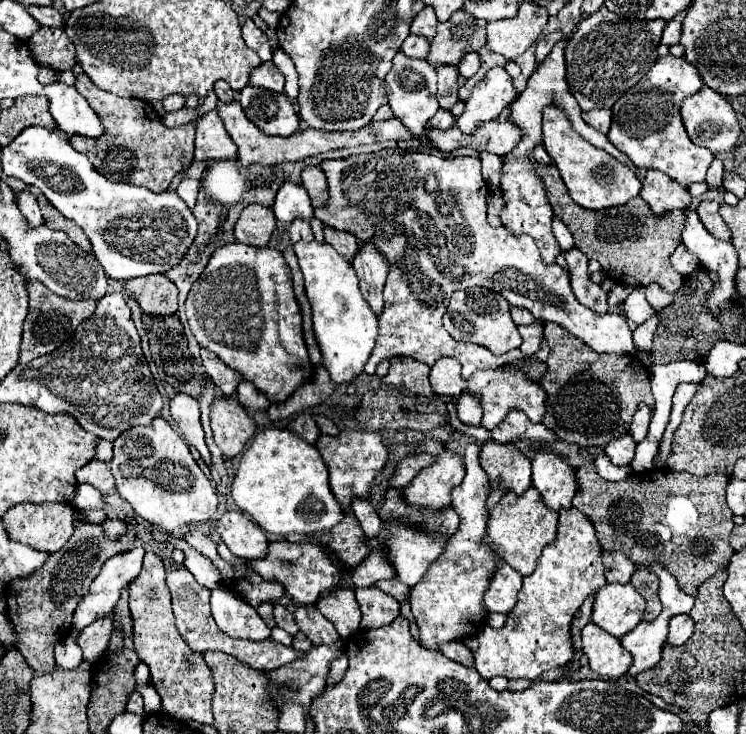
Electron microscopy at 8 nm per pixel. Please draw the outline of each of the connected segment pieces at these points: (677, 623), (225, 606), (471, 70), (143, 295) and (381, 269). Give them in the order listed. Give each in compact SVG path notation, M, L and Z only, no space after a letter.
M680 614L670 618L670 632L668 632L668 644L672 646L682 646L690 634L694 632L694 622L688 618L688 614Z
M226 587L211 591L210 608L218 628L230 638L265 640L270 637L271 629L262 622L258 612L246 606L246 602L238 602L238 596Z
M468 52L460 64L458 64L458 72L464 76L464 78L472 78L480 68L480 56L478 52Z
M164 274L132 278L126 290L138 300L142 312L154 316L170 316L178 310L178 290Z
M362 244L362 250L356 254L354 262L352 262L356 276L360 280L360 292L364 296L364 300L370 304L372 312L376 316L382 314L384 302L382 302L382 286L386 282L386 260L382 258L382 254L378 254L378 250L370 244Z

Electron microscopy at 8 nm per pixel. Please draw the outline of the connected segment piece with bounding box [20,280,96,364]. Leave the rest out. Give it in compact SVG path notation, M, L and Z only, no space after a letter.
M30 280L28 282L28 294L30 294L30 312L24 322L24 336L22 336L22 352L20 352L20 364L28 364L38 356L54 352L58 346L62 346L72 332L78 328L78 324L86 318L90 318L96 310L94 300L68 300L52 290L48 290L42 282Z

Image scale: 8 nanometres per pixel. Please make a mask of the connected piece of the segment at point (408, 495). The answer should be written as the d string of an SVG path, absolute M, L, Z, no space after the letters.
M434 440L424 442L422 450L434 454L436 462L418 472L414 482L404 488L402 498L416 508L444 510L446 506L450 506L452 488L458 486L464 478L464 462Z

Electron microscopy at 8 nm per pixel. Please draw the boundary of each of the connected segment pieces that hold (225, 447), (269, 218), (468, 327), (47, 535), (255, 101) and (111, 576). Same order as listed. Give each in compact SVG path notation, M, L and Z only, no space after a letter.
M236 394L230 398L216 398L210 420L214 442L230 458L238 456L256 432L254 420L246 414L244 406L238 406Z
M250 204L242 210L234 228L234 236L242 244L262 248L262 246L268 246L274 228L276 228L276 216L272 208Z
M480 286L458 290L452 294L448 310L444 314L444 328L454 340L484 346L492 354L504 354L512 348L520 348L522 344L518 328L510 318L510 304L498 292Z
M42 502L42 504L16 504L14 508L10 508L2 520L6 522L6 530L10 530L10 538L28 544L40 552L56 552L60 550L70 534L74 532L74 510L72 506L60 504L60 502Z
M246 86L240 90L238 102L244 108L248 120L270 136L288 138L298 130L300 118L284 94L258 86Z
M138 546L106 560L106 564L102 566L102 572L92 582L90 592L78 604L72 624L78 628L86 628L94 620L110 614L122 590L130 586L134 578L138 578L142 570L142 556L144 556L144 548Z

